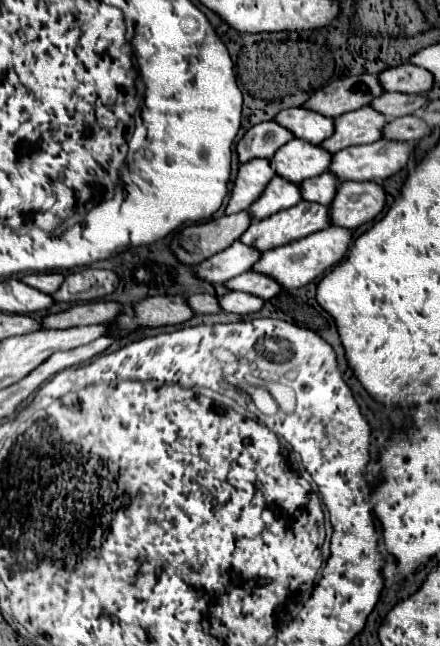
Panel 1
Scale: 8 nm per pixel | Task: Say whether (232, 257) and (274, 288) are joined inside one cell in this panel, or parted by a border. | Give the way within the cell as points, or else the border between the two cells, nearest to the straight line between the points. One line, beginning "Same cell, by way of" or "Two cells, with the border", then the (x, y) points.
Two cells, with the border (225, 285), (225, 283), (228, 282), (228, 280), (231, 280), (232, 278), (235, 278), (236, 276), (244, 274), (244, 272), (249, 272), (253, 269)

